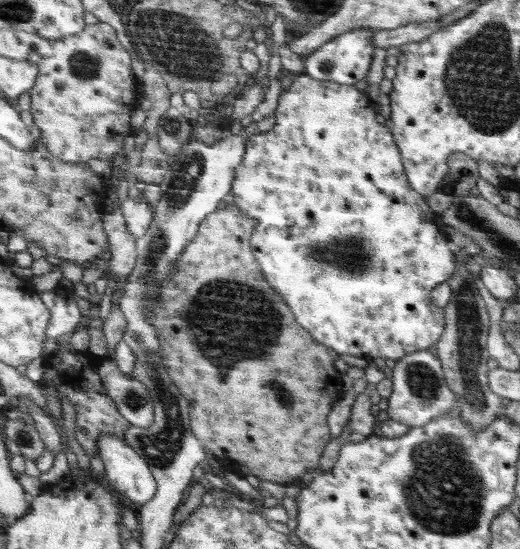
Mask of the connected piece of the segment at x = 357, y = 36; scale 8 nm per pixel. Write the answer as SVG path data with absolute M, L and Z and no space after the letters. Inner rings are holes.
M360 27L347 31L343 36L331 39L327 44L304 57L304 73L319 81L355 85L366 77L370 71L370 65L373 63L375 53L373 30L371 27Z

